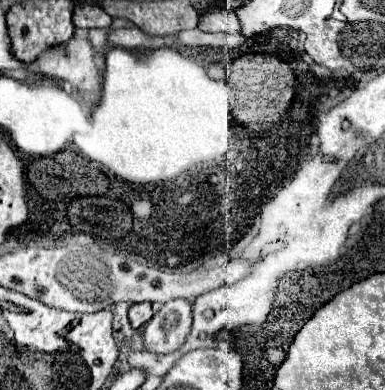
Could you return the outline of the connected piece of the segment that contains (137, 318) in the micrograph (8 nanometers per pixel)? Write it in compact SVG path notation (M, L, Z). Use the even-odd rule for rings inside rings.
M142 301L142 303L136 303L130 307L128 319L130 319L130 325L134 329L140 329L150 317L152 317L152 305L148 301Z

